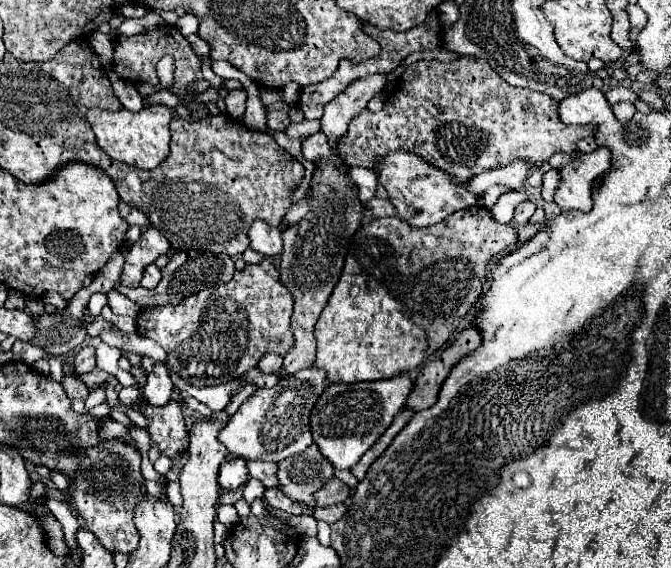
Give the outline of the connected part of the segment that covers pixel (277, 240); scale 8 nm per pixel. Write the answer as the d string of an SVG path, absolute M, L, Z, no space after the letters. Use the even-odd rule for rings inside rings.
M257 220L251 226L249 232L249 240L251 240L251 248L263 256L277 256L283 250L283 242L281 242L281 232L275 226L263 224L261 220Z

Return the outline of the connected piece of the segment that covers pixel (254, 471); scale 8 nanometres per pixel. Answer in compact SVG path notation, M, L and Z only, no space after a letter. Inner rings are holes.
M247 460L247 468L249 468L249 474L253 478L257 478L259 482L263 482L265 488L275 488L277 486L277 464L273 462L251 462Z

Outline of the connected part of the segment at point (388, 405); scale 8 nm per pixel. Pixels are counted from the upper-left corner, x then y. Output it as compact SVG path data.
M409 376L363 384L327 384L317 404L311 410L311 434L321 454L339 470L353 468L359 458L377 442L389 428L391 420L403 410L403 404L413 388Z

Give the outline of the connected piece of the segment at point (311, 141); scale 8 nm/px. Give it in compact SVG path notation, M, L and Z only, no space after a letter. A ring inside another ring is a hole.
M317 132L317 134L313 134L313 136L309 136L309 138L303 140L303 156L305 156L307 160L315 162L319 156L331 158L333 152L331 152L327 140L323 140L323 134Z

